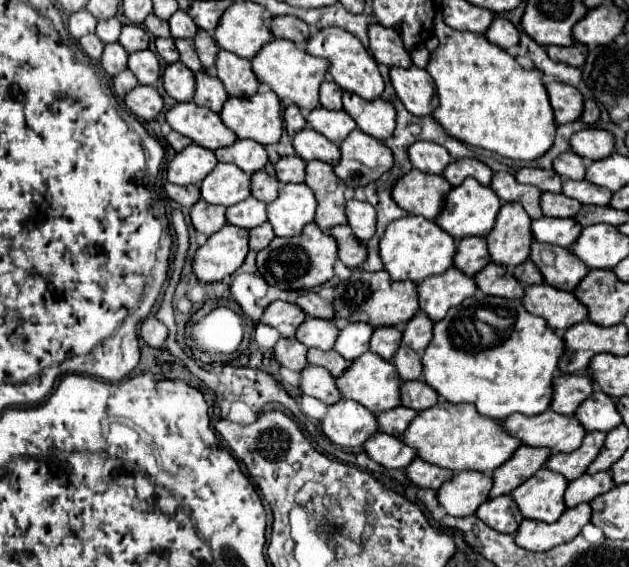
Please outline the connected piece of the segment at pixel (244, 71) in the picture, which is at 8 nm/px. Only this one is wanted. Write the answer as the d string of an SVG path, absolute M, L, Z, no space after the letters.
M220 50L216 58L216 70L218 70L218 78L224 82L226 92L230 96L248 98L258 92L260 82L256 80L256 74L252 72L250 60L238 58L236 54L228 50Z

